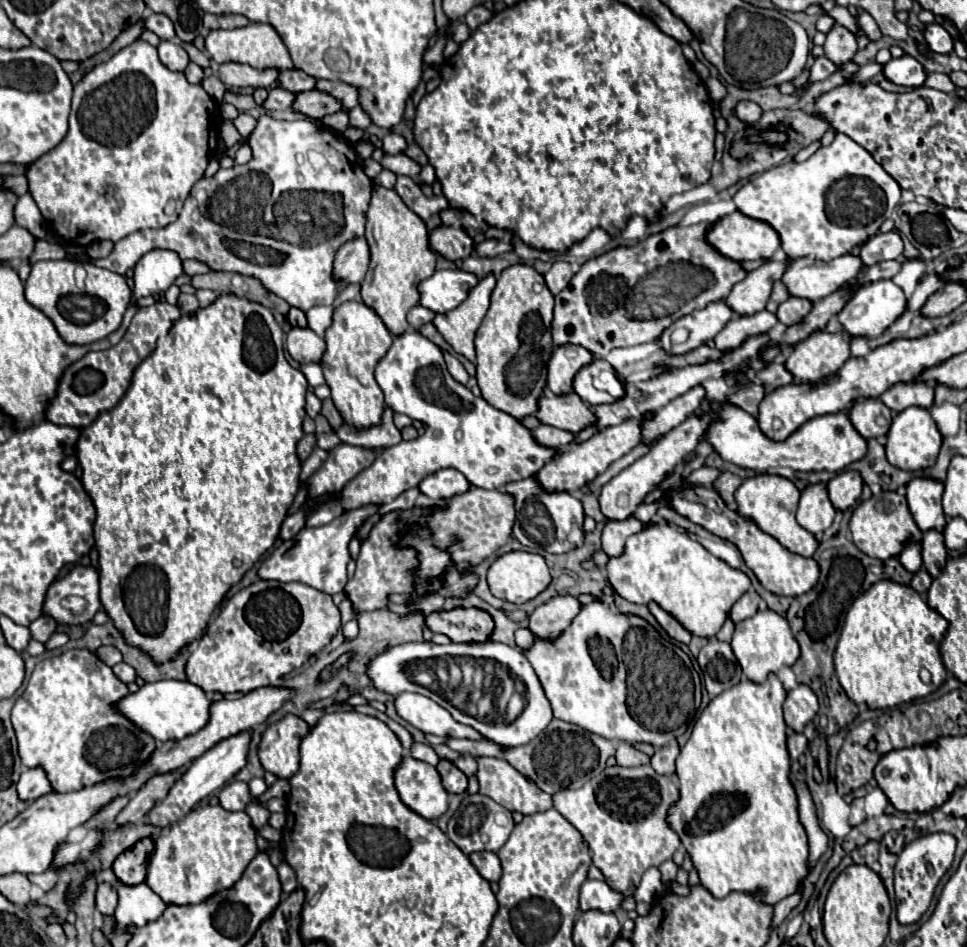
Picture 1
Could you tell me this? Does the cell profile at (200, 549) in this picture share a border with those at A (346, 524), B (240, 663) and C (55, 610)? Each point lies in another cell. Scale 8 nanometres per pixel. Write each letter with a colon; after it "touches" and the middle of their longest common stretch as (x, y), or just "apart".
A: touches (263, 556)
B: touches (206, 623)
C: touches (99, 588)

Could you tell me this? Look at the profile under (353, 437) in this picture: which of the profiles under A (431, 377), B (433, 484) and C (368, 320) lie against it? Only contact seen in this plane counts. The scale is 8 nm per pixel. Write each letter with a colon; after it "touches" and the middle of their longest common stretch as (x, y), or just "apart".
A: touches (389, 447)
B: apart
C: touches (368, 425)

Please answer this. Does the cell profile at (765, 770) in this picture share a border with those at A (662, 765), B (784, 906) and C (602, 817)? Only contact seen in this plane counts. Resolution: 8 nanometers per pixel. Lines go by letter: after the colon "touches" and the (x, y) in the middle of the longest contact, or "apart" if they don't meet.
A: touches (674, 761)
B: touches (788, 895)
C: touches (668, 813)

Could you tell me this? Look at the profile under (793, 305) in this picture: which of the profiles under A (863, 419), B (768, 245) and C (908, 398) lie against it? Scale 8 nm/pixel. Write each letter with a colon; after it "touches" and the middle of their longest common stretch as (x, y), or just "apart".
A: apart
B: apart
C: apart

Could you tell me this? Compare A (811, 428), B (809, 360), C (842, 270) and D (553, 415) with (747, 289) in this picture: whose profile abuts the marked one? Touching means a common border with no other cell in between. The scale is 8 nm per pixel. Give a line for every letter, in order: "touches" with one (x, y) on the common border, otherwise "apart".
A: apart
B: apart
C: touches (787, 268)
D: apart

